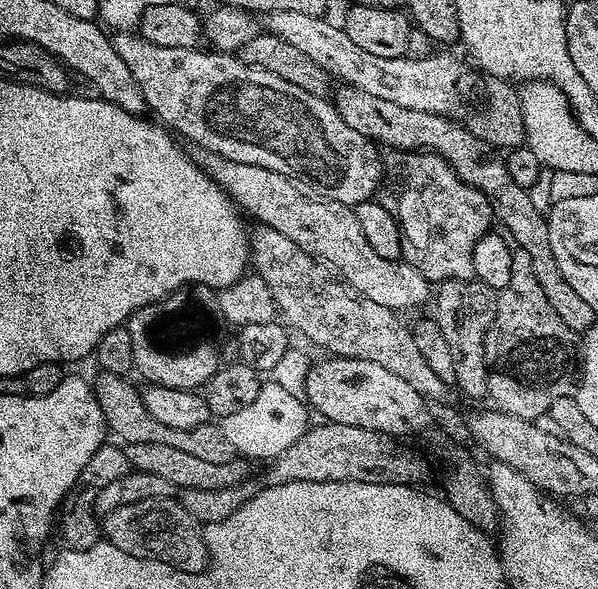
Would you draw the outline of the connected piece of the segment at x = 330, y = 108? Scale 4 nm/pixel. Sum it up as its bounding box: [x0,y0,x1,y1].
[112,32,384,208]

